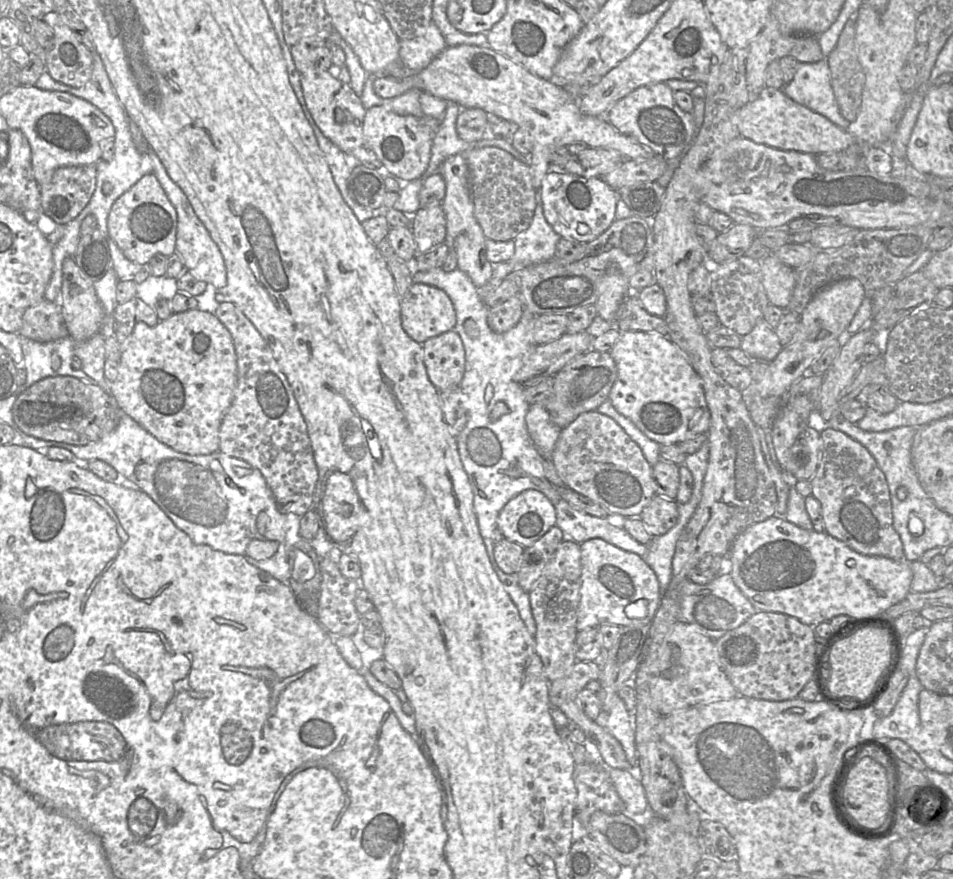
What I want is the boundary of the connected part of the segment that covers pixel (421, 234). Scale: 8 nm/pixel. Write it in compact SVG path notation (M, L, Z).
M442 205L419 208L412 216L410 227L417 254L424 253L445 241L446 216Z

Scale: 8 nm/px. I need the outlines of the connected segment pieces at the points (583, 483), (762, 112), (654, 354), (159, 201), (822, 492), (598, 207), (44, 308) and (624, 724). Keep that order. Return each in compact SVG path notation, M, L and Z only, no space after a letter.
M597 410L581 413L561 430L552 452L552 461L566 486L602 505L609 515L639 517L645 505L656 494L652 466L639 445L613 418Z
M765 86L756 98L746 103L732 116L741 136L755 143L785 151L798 151L819 155L844 152L855 143L855 137L825 116L812 111L791 98L781 89Z
M621 332L610 354L616 363L617 378L609 400L646 436L665 445L678 444L707 433L710 412L701 379L668 336L657 332Z
M144 175L112 205L108 235L132 262L148 264L156 254L170 257L176 252L177 214L155 175Z
M831 427L820 436L821 457L809 482L811 495L821 504L824 531L862 555L904 560L903 544L893 527L887 481L873 456L858 441Z
M549 172L540 187L545 219L562 238L591 242L604 233L615 220L618 191L600 177L584 178L564 172Z
M43 299L37 305L26 309L18 334L40 343L68 337L60 303Z
M619 695L612 697L612 708L605 728L620 742L631 766L636 765L635 720Z

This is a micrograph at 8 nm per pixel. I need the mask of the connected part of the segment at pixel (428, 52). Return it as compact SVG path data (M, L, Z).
M433 21L421 35L399 41L400 65L410 71L424 69L447 47L443 35Z

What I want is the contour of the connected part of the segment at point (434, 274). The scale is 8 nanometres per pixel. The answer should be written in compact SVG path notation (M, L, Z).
M442 267L429 271L414 270L412 282L435 286L449 296L456 314L456 325L452 330L458 333L461 340L461 324L464 325L466 319L488 314L489 308L484 304L479 289L468 275L458 268L450 272L444 271Z

